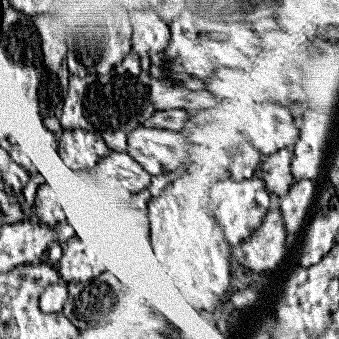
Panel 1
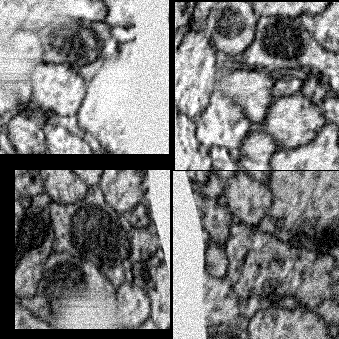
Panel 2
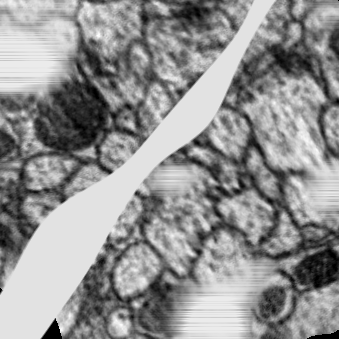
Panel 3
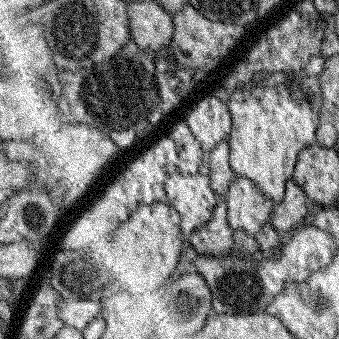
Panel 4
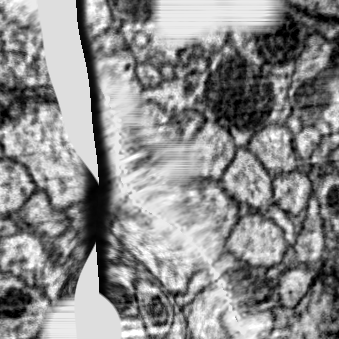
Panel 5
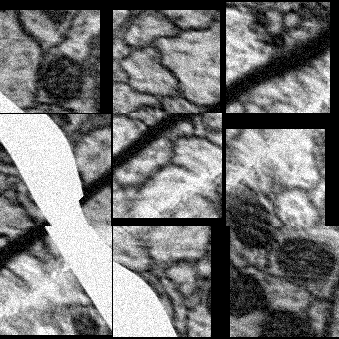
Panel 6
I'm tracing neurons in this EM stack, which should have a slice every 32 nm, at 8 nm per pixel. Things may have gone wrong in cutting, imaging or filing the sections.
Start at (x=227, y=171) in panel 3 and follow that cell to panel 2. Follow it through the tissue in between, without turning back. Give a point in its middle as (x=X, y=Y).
(x=224, y=165)

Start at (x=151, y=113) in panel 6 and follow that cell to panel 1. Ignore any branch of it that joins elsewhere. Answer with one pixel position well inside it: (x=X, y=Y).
(x=238, y=202)

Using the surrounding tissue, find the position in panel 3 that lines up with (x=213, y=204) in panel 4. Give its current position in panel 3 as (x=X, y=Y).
(x=273, y=211)

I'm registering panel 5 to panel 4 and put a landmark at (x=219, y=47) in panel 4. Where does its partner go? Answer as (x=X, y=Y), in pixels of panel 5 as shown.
(x=149, y=45)

